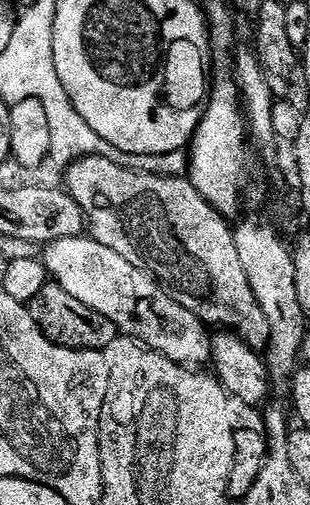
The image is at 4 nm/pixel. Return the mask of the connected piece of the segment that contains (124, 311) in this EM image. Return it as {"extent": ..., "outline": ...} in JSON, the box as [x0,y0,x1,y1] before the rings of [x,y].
{"extent":[44,237,212,369],"outline":[[[92,237],[56,241],[49,244],[45,251],[44,262],[47,276],[57,283],[60,289],[64,289],[64,293],[72,293],[72,297],[76,297],[76,301],[80,301],[83,305],[88,305],[88,309],[108,317],[108,321],[112,321],[112,325],[116,325],[123,336],[137,339],[142,346],[168,357],[168,361],[179,363],[181,367],[187,369],[202,369],[205,368],[202,366],[210,363],[212,335],[207,324],[201,323],[193,313],[184,309],[184,305],[177,303],[145,271],[136,269],[136,265],[124,261],[124,257],[120,257],[120,253],[108,249],[108,245],[100,245],[100,241],[96,241]]]}

